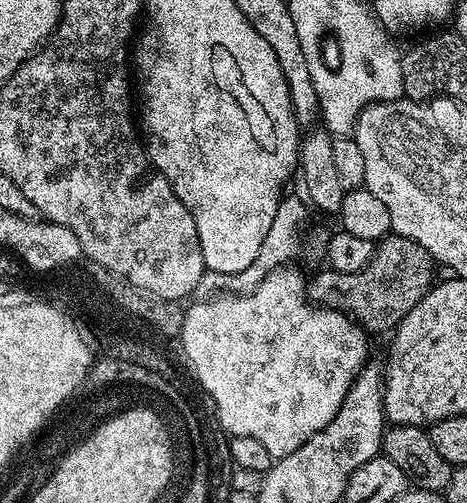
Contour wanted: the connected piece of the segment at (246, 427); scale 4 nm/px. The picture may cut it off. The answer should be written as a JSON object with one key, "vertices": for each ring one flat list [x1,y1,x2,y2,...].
{"vertices":[[283,265,265,277,257,285,255,291,244,295,219,293,214,297,200,298,200,303,193,304,191,308,187,307,183,316,182,356,186,360,186,368,193,376,194,382,198,385,200,383,204,393,215,402,213,415,218,419,222,430,231,437,240,435,241,437,254,437,256,441,261,441,261,445,265,445,265,449,269,449,271,458,275,461,284,459,286,455,293,453,301,445,305,445,305,441,309,441,309,437,313,437,318,431,325,429,325,425,329,425,329,421,333,421,333,417,337,417,337,413,341,409,341,401,345,401,345,393,349,393,357,373,369,359,367,356,368,332,348,318,344,312,337,311,334,307,321,307,310,302,307,297,307,285,308,280,305,275,303,279,302,273,297,268]]}

